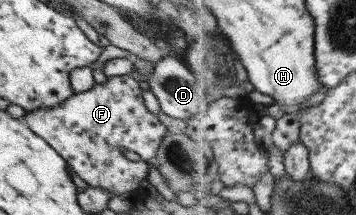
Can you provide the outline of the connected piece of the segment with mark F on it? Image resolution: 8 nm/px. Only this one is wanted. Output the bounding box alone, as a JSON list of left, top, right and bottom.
[23,74,167,197]

